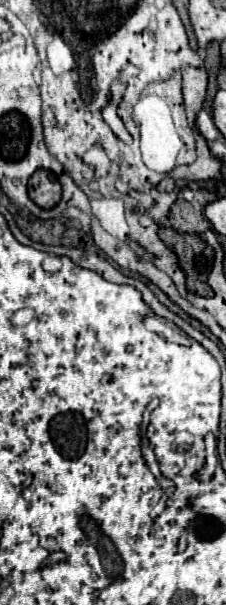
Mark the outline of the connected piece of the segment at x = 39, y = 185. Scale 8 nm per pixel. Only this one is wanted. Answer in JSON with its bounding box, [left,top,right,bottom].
[28,169,60,209]

